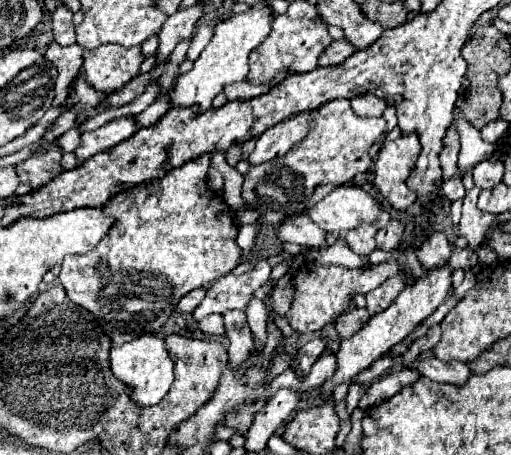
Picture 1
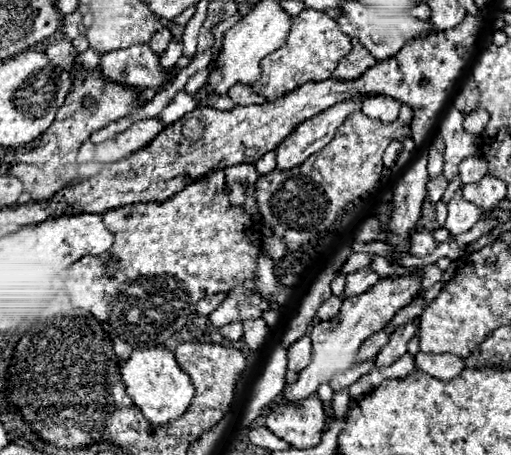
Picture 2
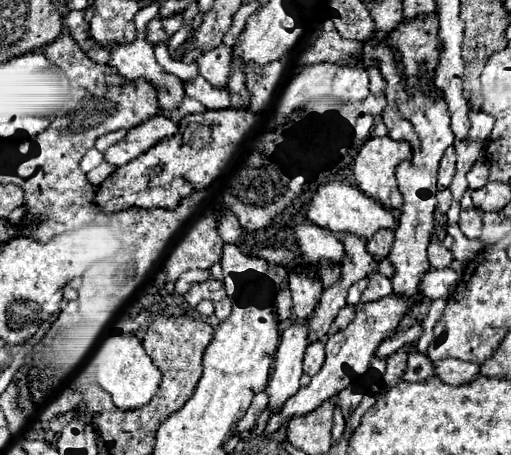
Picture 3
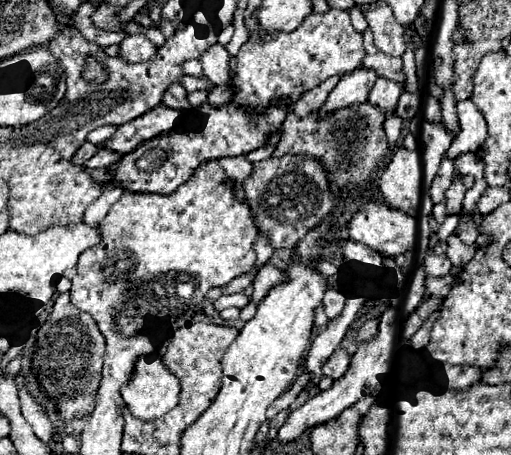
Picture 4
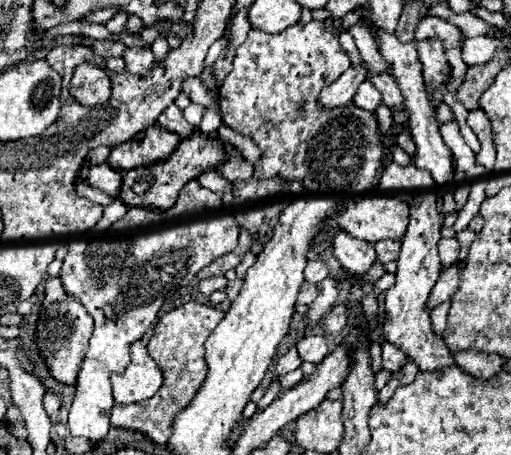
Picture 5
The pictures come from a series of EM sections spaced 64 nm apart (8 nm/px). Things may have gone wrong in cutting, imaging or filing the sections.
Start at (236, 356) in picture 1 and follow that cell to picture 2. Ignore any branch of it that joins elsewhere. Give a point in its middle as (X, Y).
(256, 331)

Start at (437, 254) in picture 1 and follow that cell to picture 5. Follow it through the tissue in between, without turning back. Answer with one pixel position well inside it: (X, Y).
(449, 248)

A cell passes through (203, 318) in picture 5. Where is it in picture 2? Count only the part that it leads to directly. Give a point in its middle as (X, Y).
(65, 383)

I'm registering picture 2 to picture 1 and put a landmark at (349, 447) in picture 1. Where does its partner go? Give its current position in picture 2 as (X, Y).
(334, 439)

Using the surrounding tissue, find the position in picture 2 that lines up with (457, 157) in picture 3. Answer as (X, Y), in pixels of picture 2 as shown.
(449, 153)

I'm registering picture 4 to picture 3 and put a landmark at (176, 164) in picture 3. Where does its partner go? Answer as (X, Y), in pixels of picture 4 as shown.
(171, 152)

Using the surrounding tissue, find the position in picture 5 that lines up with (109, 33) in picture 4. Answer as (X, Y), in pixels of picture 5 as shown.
(102, 45)

